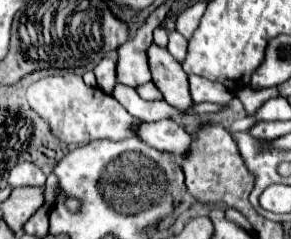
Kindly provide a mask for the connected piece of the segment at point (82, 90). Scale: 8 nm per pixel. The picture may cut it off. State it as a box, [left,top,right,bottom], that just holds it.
[25,73,143,143]

